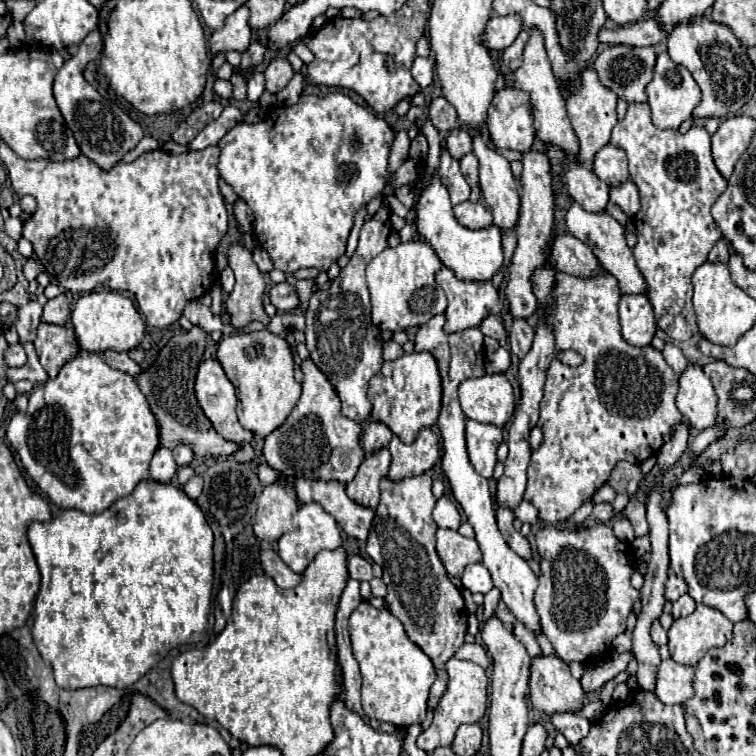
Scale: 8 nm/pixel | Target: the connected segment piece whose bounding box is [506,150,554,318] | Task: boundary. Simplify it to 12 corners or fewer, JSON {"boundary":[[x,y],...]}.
{"boundary":[[524,152],[518,246],[506,298],[514,318],[536,310],[530,276],[554,222],[546,152]]}

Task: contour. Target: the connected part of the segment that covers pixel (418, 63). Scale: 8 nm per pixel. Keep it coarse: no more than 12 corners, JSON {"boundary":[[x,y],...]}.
{"boundary":[[416,58],[412,76],[426,88],[432,82],[434,68],[428,58]]}

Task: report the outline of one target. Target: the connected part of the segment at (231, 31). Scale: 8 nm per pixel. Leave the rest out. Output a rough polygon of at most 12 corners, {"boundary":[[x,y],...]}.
{"boundary":[[240,6],[210,38],[212,54],[246,52],[248,6]]}

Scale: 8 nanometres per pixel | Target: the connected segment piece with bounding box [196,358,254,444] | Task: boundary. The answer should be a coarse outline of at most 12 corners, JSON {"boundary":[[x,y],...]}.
{"boundary":[[204,360],[196,398],[214,430],[236,444],[254,434],[236,418],[236,388],[218,360]]}

